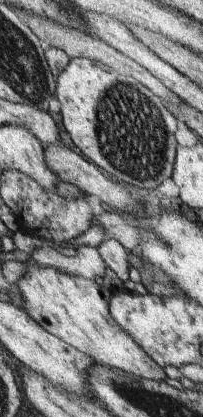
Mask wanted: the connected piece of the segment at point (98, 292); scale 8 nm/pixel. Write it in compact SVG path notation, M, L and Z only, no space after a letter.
M31 259L25 262L25 274L16 283L22 298L22 308L43 329L75 349L90 355L95 364L116 367L134 376L161 381L167 376L141 347L113 321L109 313L111 291L95 279L71 275L61 268L41 267Z

